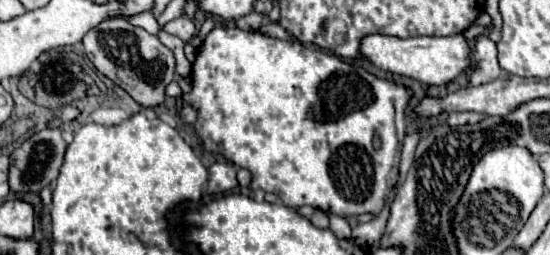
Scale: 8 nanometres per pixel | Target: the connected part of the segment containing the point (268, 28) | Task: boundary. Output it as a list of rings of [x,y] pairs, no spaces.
[[[266,22],[260,28],[260,32],[266,34],[266,36],[272,36],[272,38],[280,38],[280,40],[290,40],[292,38],[292,34],[286,28],[282,28],[280,24],[276,24],[276,22]]]

